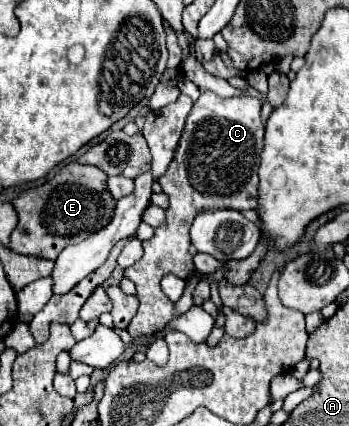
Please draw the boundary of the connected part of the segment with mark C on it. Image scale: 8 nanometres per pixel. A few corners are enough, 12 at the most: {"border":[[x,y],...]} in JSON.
{"border":[[202,91],[158,183],[166,221],[126,269],[128,333],[176,315],[166,273],[194,273],[188,229],[208,207],[258,209],[262,103]]}

